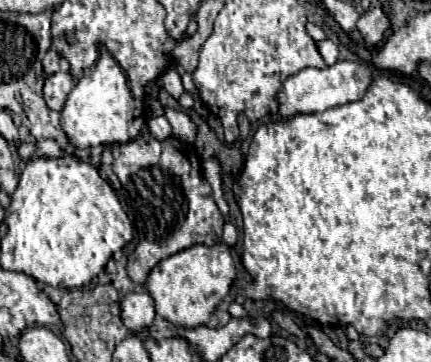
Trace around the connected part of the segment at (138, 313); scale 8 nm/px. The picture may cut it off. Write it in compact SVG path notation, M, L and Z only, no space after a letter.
M129 292L121 300L121 318L131 332L137 332L139 328L149 328L155 318L153 298L147 292Z

